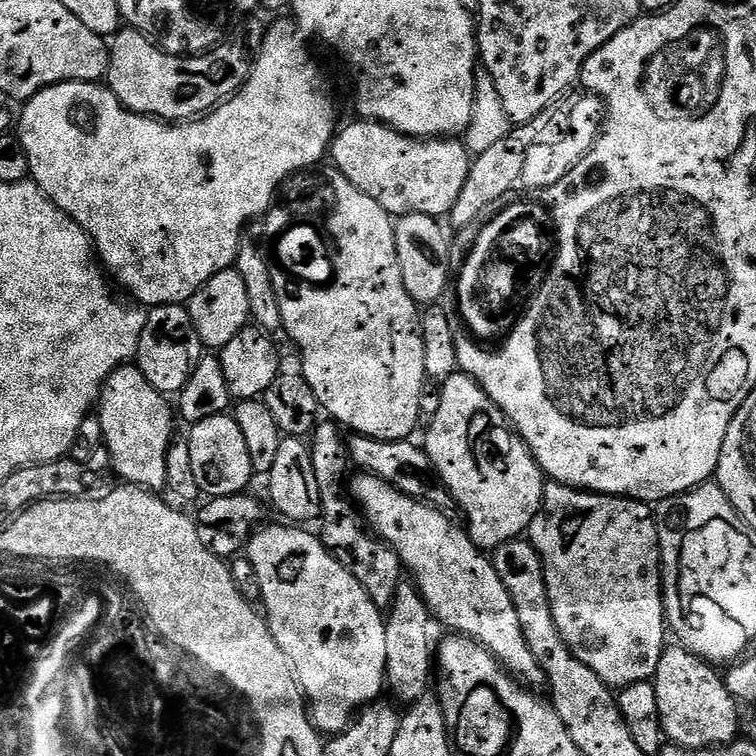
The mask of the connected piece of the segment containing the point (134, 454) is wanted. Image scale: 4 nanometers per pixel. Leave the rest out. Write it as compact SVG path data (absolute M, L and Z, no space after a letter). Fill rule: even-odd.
M135 366L115 368L100 387L98 417L102 444L108 447L112 468L125 485L149 490L160 490L166 485L166 450L174 439L174 408L164 400L167 400L165 393L154 390L142 370Z

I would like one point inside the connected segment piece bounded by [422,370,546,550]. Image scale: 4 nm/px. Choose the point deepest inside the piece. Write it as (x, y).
(489, 473)

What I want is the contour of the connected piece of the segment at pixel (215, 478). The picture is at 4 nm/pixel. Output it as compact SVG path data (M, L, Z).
M225 414L206 418L191 425L186 439L190 446L190 466L194 466L194 479L198 481L201 493L205 497L239 496L254 479L250 453L239 428L235 415Z

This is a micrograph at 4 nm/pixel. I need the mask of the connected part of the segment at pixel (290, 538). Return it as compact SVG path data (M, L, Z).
M279 523L252 533L246 558L258 574L268 629L292 665L310 705L312 723L321 734L335 734L351 725L357 710L379 701L380 691L385 691L385 613L325 550L319 535Z

